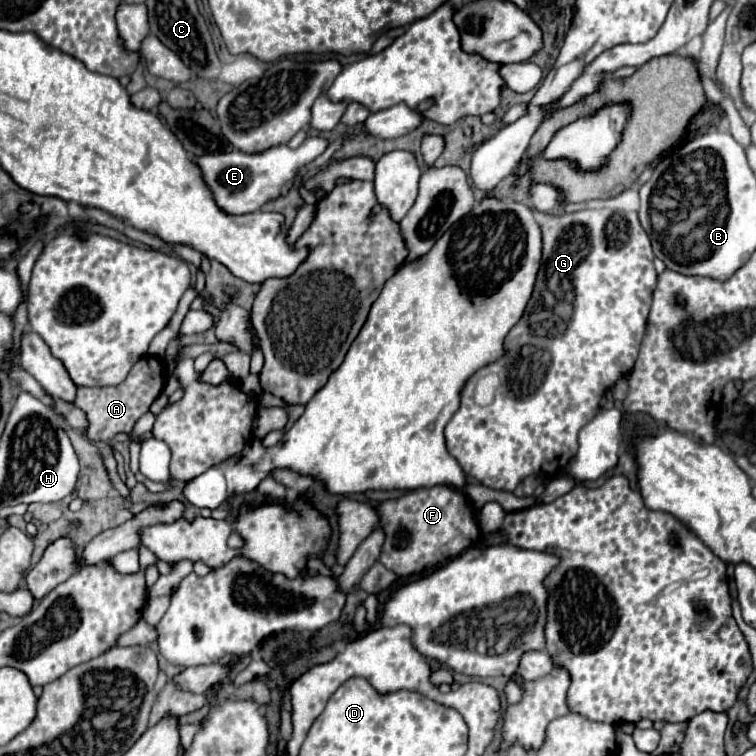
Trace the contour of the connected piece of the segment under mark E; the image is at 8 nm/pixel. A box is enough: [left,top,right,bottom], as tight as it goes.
[196,136,330,214]

